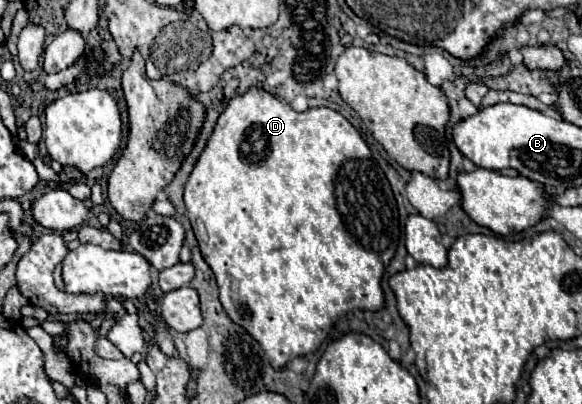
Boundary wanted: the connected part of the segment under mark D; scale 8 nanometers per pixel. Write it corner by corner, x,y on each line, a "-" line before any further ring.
256,86
242,94
240,98
232,98
218,118
212,138
208,140
200,160
196,162
186,188
184,188
184,202
188,208
188,218
192,222
194,234
200,244
200,252
204,260
210,264
218,288
220,288
220,302
226,314
242,326
264,350
270,364
282,370
292,358
304,356
308,352
316,352
324,338
330,334
332,324
352,312
352,310
380,310
384,308
384,292
380,280
384,276
386,266
396,254
398,240
400,240
400,222
398,222
398,208
392,194
392,188
378,166
374,162
368,144
362,140
358,130
338,112
330,108
310,108
308,112
296,112
288,102
270,96
268,92
258,90

